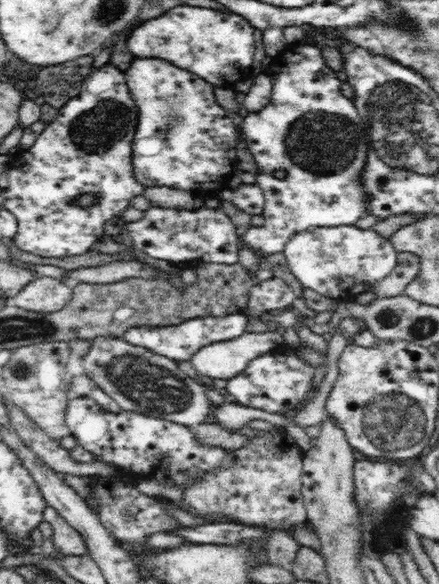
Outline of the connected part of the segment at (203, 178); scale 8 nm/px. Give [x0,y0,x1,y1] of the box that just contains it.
[125,57,238,193]

